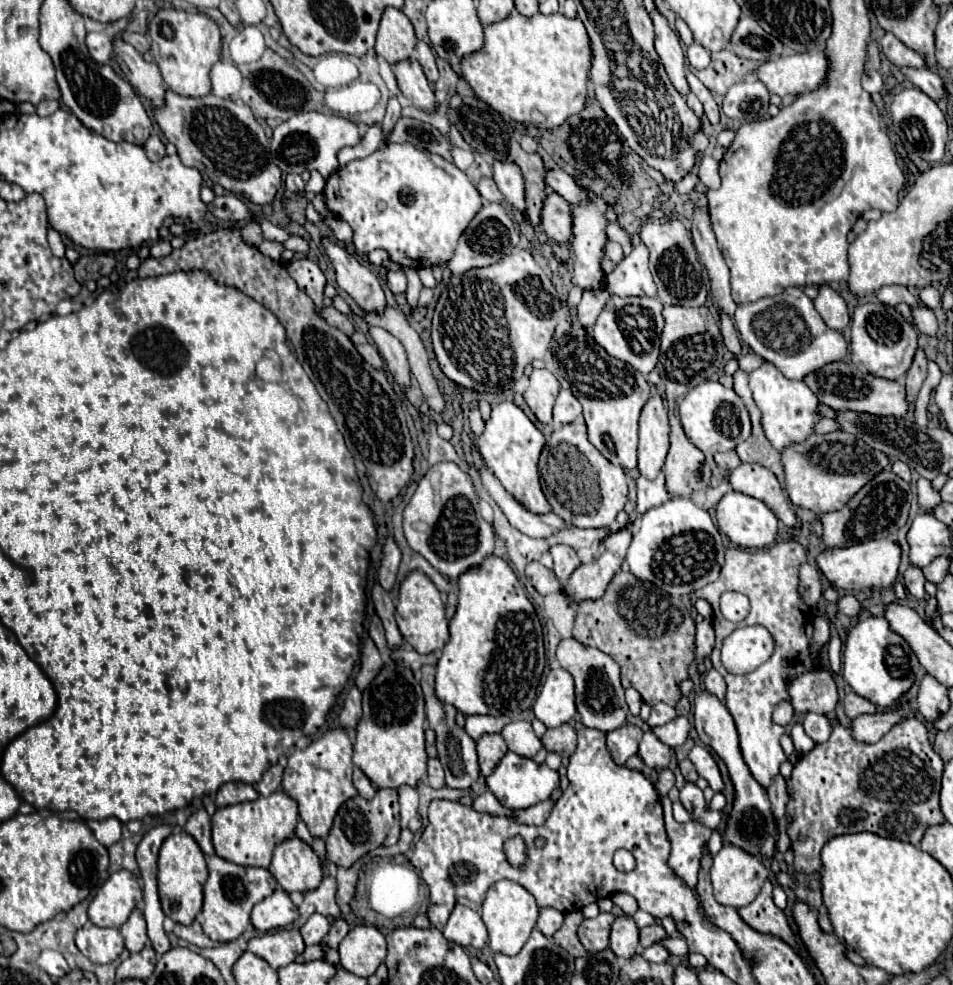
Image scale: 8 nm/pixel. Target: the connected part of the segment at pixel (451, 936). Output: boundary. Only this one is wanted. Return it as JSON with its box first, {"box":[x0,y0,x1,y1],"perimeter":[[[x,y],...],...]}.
{"box":[444,905,488,949],"perimeter":[[[456,905],[444,927],[444,937],[464,949],[484,949],[488,943],[488,929],[476,911]]]}

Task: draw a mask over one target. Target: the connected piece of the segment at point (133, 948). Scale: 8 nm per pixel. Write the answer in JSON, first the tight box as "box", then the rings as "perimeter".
{"box":[120,909,148,953],"perimeter":[[[134,909],[130,919],[120,927],[120,933],[124,937],[126,949],[130,953],[140,953],[146,943],[148,943],[148,935],[146,935],[146,923],[144,923],[144,915],[140,909]]]}

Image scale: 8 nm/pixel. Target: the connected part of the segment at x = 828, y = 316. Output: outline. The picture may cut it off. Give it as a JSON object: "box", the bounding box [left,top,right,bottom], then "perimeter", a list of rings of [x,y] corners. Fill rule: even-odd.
{"box":[814,285,850,331],"perimeter":[[[822,285],[818,289],[818,297],[814,299],[814,307],[822,315],[822,319],[826,321],[828,327],[832,327],[836,331],[844,331],[850,325],[848,305],[840,297],[840,293],[836,289],[832,289],[830,285]]]}

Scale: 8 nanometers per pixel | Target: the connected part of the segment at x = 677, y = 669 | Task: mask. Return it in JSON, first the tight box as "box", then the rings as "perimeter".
{"box":[572,571,696,707],"perimeter":[[[624,571],[616,573],[606,593],[600,599],[586,599],[578,605],[572,637],[582,645],[590,645],[608,653],[620,665],[622,685],[634,687],[642,695],[644,703],[654,707],[656,703],[664,701],[670,707],[676,707],[678,699],[682,697],[680,683],[686,679],[686,669],[694,659],[694,651],[696,651],[694,621],[690,617],[690,611],[686,609],[682,611],[680,607],[676,607],[664,589],[652,583],[644,583],[636,579],[632,573],[624,573]]]}

